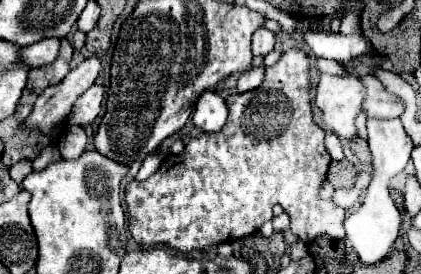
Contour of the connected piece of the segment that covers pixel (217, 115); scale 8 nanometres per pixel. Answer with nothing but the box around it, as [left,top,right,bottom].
[192,91,228,131]

